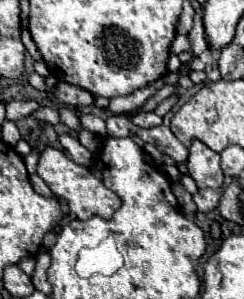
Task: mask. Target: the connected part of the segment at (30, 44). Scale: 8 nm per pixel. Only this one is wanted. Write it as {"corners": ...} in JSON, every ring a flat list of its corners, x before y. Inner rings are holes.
{"corners":[[23,30,23,32,21,32,21,38,23,38,23,44,25,44,25,48,27,48,27,52,31,54,31,58,33,58,35,62,39,62,39,60,43,60,43,58,41,58,41,54,39,54,39,50,37,50,37,46,35,46,35,42,31,40,31,34,29,34,27,30]]}

